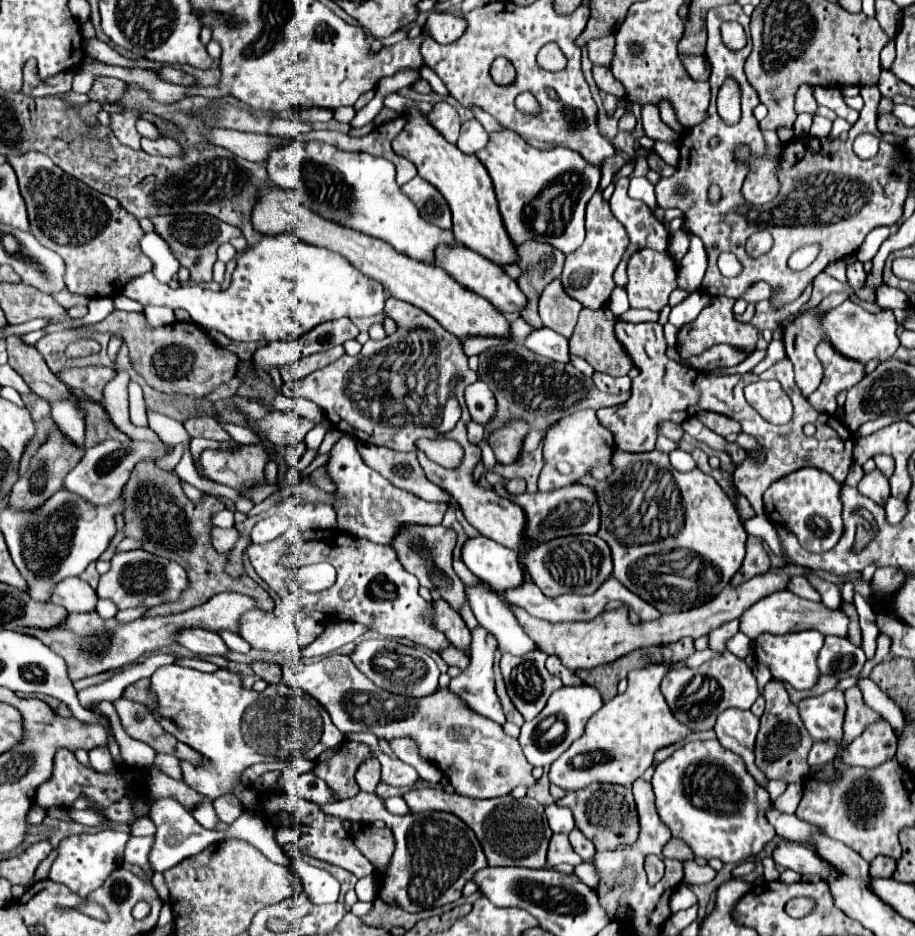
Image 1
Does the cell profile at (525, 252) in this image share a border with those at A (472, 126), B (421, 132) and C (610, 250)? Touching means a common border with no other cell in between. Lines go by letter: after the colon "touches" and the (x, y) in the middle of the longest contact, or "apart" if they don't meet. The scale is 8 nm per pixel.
A: apart
B: touches (516, 254)
C: touches (562, 267)

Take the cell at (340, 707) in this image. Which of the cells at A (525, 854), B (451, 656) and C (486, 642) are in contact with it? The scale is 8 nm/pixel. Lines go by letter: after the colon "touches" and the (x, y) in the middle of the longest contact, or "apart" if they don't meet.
A: touches (480, 798)
B: apart
C: touches (472, 709)

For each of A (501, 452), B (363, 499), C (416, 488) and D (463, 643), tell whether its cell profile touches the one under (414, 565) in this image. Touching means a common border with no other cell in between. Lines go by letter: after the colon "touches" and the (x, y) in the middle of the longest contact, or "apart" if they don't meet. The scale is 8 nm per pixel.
A: apart
B: touches (414, 526)
C: apart
D: touches (448, 604)

